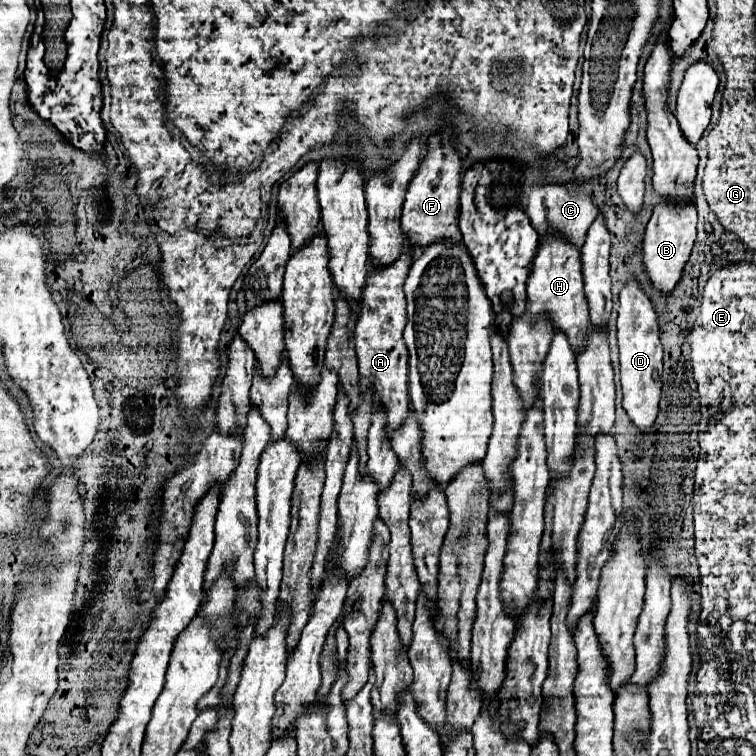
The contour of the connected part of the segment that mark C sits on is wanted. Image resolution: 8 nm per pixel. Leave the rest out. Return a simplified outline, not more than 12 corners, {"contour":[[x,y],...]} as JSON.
{"contour":[[536,184],[526,214],[536,232],[582,248],[598,216],[576,184]]}

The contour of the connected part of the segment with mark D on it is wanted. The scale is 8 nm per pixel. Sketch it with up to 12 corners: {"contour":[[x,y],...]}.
{"contour":[[636,280],[620,292],[622,406],[650,432],[662,390],[656,312]]}

